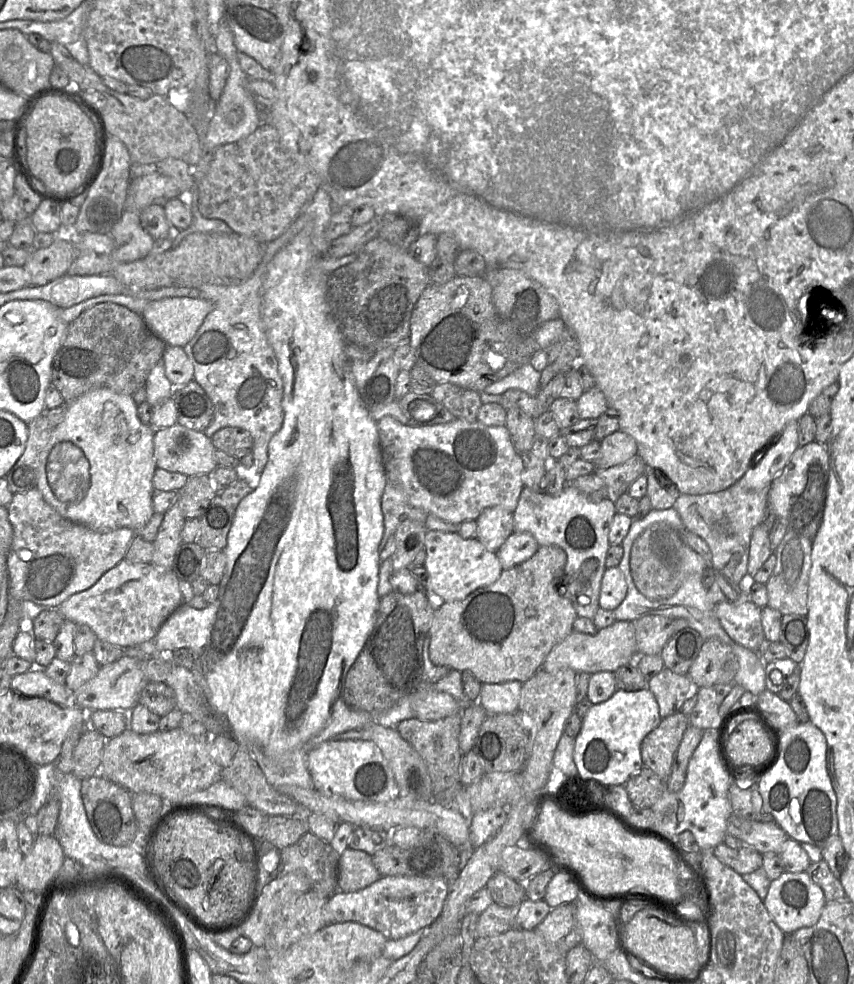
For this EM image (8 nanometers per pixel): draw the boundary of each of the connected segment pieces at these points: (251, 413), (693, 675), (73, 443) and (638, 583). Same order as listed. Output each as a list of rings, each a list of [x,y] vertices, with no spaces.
[[[306,214],[301,215],[283,235],[267,243],[261,262],[246,281],[232,285],[205,284],[199,288],[201,291],[199,298],[211,301],[213,309],[207,314],[193,338],[183,347],[194,366],[194,380],[205,390],[214,408],[213,420],[204,434],[212,438],[218,430],[224,427],[237,427],[248,431],[253,438],[252,453],[256,459],[256,469],[259,475],[268,462],[269,442],[281,429],[284,420],[283,381],[261,316],[262,285],[270,260],[294,238],[308,221],[309,217]]]
[[[708,639],[704,641],[687,675],[696,688],[714,687],[718,684],[734,685],[738,668],[738,659],[729,645]]]
[[[96,389],[84,394],[71,404],[67,404],[67,413],[62,423],[56,426],[51,434],[48,444],[39,456],[39,470],[37,489],[41,492],[45,501],[54,508],[61,516],[82,524],[92,530],[105,532],[119,528],[131,528],[139,533],[154,515],[153,496],[155,489],[153,486],[153,476],[157,469],[154,458],[154,433],[155,429],[144,425],[138,415],[138,405],[132,395],[118,394],[110,389]]]
[[[655,523],[655,524],[651,525],[650,527],[648,527],[646,530],[644,530],[642,532],[642,534],[640,534],[635,539],[635,541],[632,545],[632,548],[631,548],[631,553],[630,553],[630,571],[631,571],[631,575],[632,575],[635,586],[637,587],[638,591],[646,598],[648,598],[650,600],[667,599],[667,598],[673,596],[676,593],[676,591],[683,584],[683,547],[685,546],[685,544],[681,538],[681,534],[683,533],[683,530],[687,530],[687,529],[685,529],[684,525],[681,525],[680,530],[678,530],[678,529],[675,529],[666,524]]]

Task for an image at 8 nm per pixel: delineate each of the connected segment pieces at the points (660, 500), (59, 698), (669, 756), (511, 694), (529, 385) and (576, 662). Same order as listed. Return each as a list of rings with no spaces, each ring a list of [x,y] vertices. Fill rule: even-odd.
[[[646,467],[647,493],[652,509],[671,508],[680,495],[675,483],[661,470]]]
[[[33,667],[12,677],[10,690],[28,697],[42,697],[61,706],[72,704],[72,693],[66,684],[59,684],[50,679],[44,668]]]
[[[677,712],[662,719],[658,727],[652,730],[641,743],[644,767],[654,771],[665,781],[665,785],[671,774],[674,755],[688,726],[688,716]]]
[[[519,681],[482,684],[479,704],[487,715],[515,713],[519,711],[522,685]]]
[[[525,363],[515,372],[485,388],[488,394],[503,394],[509,389],[519,389],[531,396],[539,391],[541,373],[531,363]]]
[[[615,621],[611,626],[598,630],[595,634],[583,634],[572,631],[562,642],[556,645],[545,658],[541,669],[556,673],[571,669],[576,673],[595,674],[615,672],[618,668],[635,662],[638,657],[633,621]]]

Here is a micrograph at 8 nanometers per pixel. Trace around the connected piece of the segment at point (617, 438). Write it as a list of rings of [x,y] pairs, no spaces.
[[[621,430],[606,436],[601,441],[601,455],[595,462],[597,470],[620,465],[637,454],[634,438]]]

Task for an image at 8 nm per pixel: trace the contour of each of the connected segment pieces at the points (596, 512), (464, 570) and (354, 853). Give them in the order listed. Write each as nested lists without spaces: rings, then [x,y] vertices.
[[[567,483],[558,496],[524,486],[513,513],[514,531],[530,533],[539,546],[558,546],[565,551],[567,563],[570,564],[570,581],[573,568],[576,568],[575,579],[588,578],[583,581],[582,593],[585,595],[579,594],[575,599],[567,597],[579,617],[593,619],[600,609],[600,589],[610,546],[609,531],[615,514],[615,502],[608,498],[592,501],[571,483]]]
[[[427,531],[424,549],[424,567],[428,573],[424,590],[439,602],[463,600],[472,592],[496,582],[503,572],[497,554],[488,551],[477,538],[465,539],[455,532]]]
[[[347,848],[338,860],[338,889],[355,892],[371,885],[381,877],[372,856],[364,851]]]

